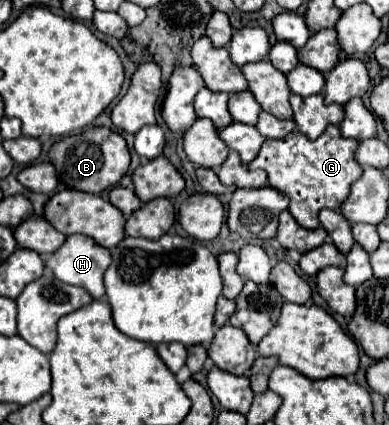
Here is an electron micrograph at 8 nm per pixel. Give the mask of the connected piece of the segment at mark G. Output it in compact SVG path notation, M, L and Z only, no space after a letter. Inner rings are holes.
M328 125L328 129L316 141L292 131L282 139L266 139L258 157L248 167L264 169L268 173L270 187L290 197L288 211L298 225L304 229L316 229L320 209L338 211L348 199L350 187L360 179L364 169L356 161L356 149L358 143L354 139L344 139L338 131L338 125Z

